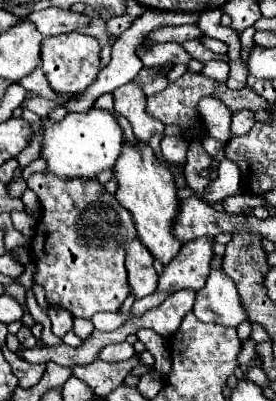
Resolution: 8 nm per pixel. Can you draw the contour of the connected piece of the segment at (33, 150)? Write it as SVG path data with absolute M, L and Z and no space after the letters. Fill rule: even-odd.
M40 124L39 131L34 138L33 142L25 148L18 156L17 161L19 163L19 166L28 166L32 161L35 161L39 158L39 152L41 148L41 140L43 135L43 128Z

